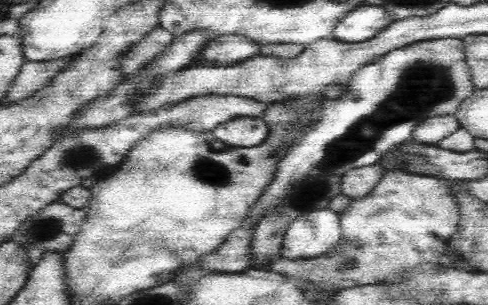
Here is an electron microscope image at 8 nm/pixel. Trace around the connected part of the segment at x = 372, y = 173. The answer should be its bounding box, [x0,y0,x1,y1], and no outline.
[341,164,385,200]

